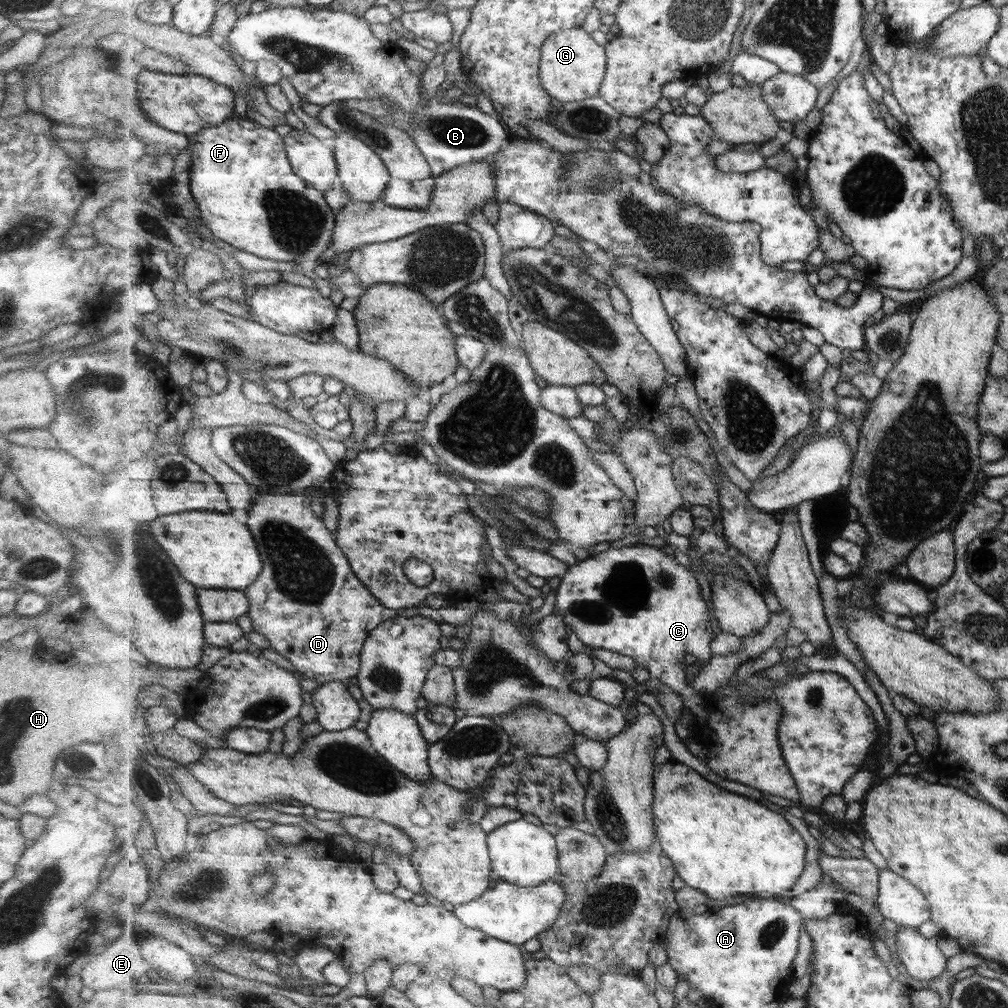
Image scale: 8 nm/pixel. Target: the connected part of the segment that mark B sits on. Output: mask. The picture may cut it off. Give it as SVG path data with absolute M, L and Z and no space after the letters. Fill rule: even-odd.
M278 8L266 9L260 13L247 13L224 38L244 59L258 63L260 60L272 60L277 63L282 73L295 88L304 102L327 106L341 100L379 99L390 100L397 109L390 116L396 120L394 126L402 128L416 141L421 152L431 165L435 177L457 167L479 162L492 157L503 150L509 143L509 132L500 119L486 114L477 107L467 106L457 101L457 98L445 101L441 99L441 90L431 99L422 100L422 76L411 75L411 70L405 62L407 54L396 42L383 42L373 36L371 23L365 18L353 13L327 8Z

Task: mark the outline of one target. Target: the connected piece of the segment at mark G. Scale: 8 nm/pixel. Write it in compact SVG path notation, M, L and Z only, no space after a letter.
M581 27L554 33L545 41L541 52L541 80L552 98L567 103L587 100L600 94L608 70L608 55L606 47L597 44L591 33Z

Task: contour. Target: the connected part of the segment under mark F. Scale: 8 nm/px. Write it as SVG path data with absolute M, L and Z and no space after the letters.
M245 116L244 119L229 118L223 124L217 126L208 126L201 130L201 133L197 133L194 136L196 144L192 149L191 165L189 166L192 172L191 178L193 196L196 198L200 206L200 212L202 216L202 222L206 228L209 228L211 232L221 239L222 241L232 245L236 249L244 250L254 254L261 258L267 258L269 260L275 260L278 262L295 262L300 264L301 262L307 262L307 260L314 260L319 263L320 256L329 248L332 243L332 236L334 228L336 227L336 220L338 213L335 212L328 204L324 195L324 192L309 186L292 167L288 152L286 151L285 138L277 132L259 125L257 122L250 120Z

